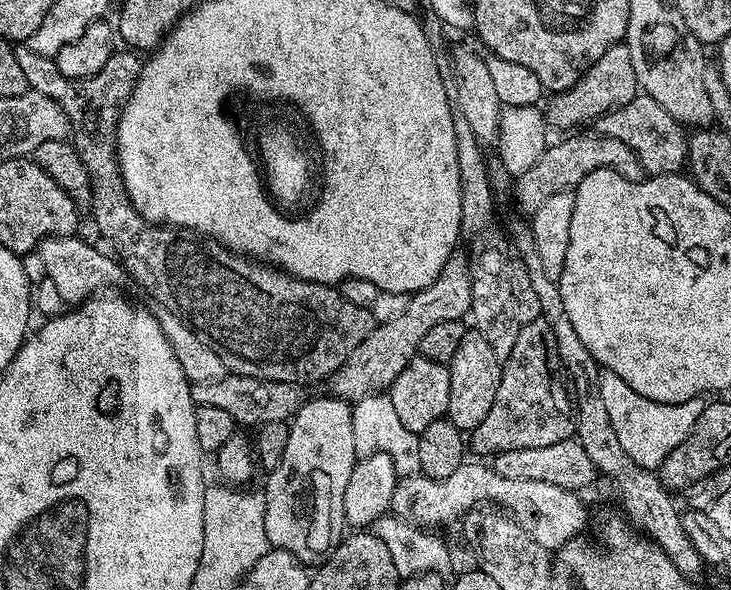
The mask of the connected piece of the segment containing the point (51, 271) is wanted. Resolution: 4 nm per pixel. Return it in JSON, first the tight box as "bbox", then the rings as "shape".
{"bbox":[38,236,126,306],"shape":[[[47,236],[41,240],[38,249],[40,264],[44,267],[43,275],[50,282],[54,282],[56,289],[62,293],[65,305],[79,306],[93,296],[112,290],[115,284],[126,280],[124,265],[116,259],[115,255],[103,252],[102,247],[87,244],[74,236]]]}

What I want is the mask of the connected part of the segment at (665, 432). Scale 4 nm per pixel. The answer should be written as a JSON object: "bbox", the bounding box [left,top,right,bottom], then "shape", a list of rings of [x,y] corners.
{"bbox":[598,369,705,471],"shape":[[[601,369],[598,376],[602,402],[609,412],[610,422],[613,423],[614,434],[622,445],[622,450],[640,468],[648,471],[659,469],[666,455],[685,440],[686,435],[693,429],[694,422],[701,416],[705,399],[696,397],[678,404],[654,402],[642,398],[636,391],[631,390],[628,383],[623,382],[618,374],[608,369]]]}

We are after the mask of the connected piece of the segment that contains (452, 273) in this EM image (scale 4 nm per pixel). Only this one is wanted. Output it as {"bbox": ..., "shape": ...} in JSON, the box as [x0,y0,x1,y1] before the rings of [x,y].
{"bbox":[344,250,472,402],"shape":[[[457,250],[452,253],[446,266],[442,266],[442,274],[438,274],[430,286],[412,296],[410,306],[406,306],[399,318],[377,324],[366,339],[354,346],[344,363],[348,372],[347,399],[355,402],[367,396],[387,393],[394,378],[398,378],[398,374],[402,374],[402,370],[406,370],[408,363],[418,355],[422,337],[433,326],[438,326],[438,322],[464,320],[471,311],[472,285],[468,278],[468,253]]]}

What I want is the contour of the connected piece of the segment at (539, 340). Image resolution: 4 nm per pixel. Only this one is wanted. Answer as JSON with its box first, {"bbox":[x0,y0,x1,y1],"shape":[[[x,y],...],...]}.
{"bbox":[470,318,573,458],"shape":[[[542,318],[521,324],[514,350],[510,350],[510,358],[502,362],[494,406],[490,406],[486,418],[470,433],[470,448],[480,455],[477,457],[492,458],[499,452],[551,446],[573,439],[573,417],[560,409],[552,389],[552,372],[548,369],[551,338],[550,326]]]}

